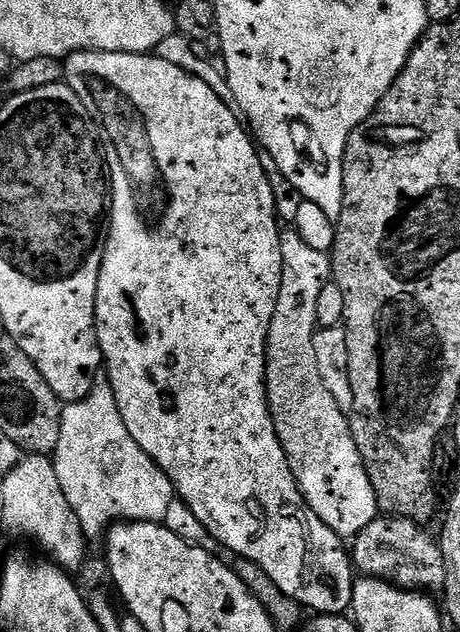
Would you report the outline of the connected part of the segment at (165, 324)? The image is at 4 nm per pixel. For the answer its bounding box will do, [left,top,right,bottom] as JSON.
[63,50,355,615]

